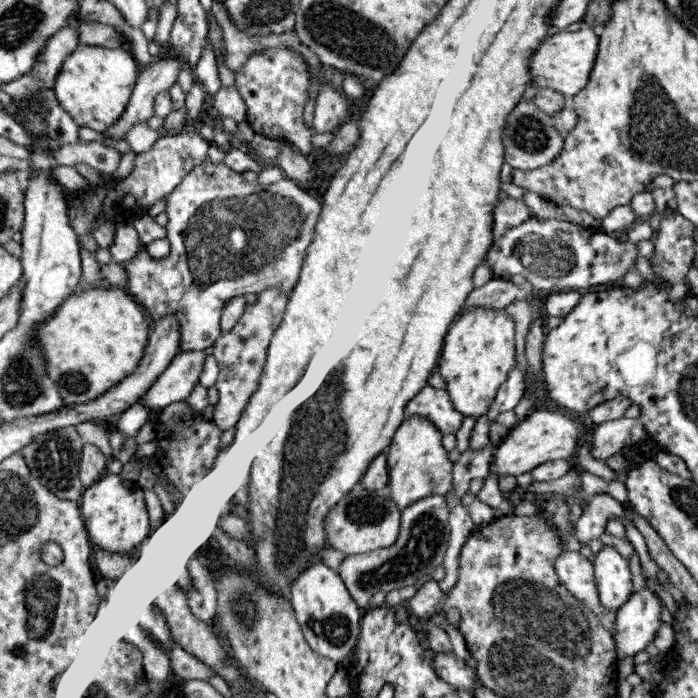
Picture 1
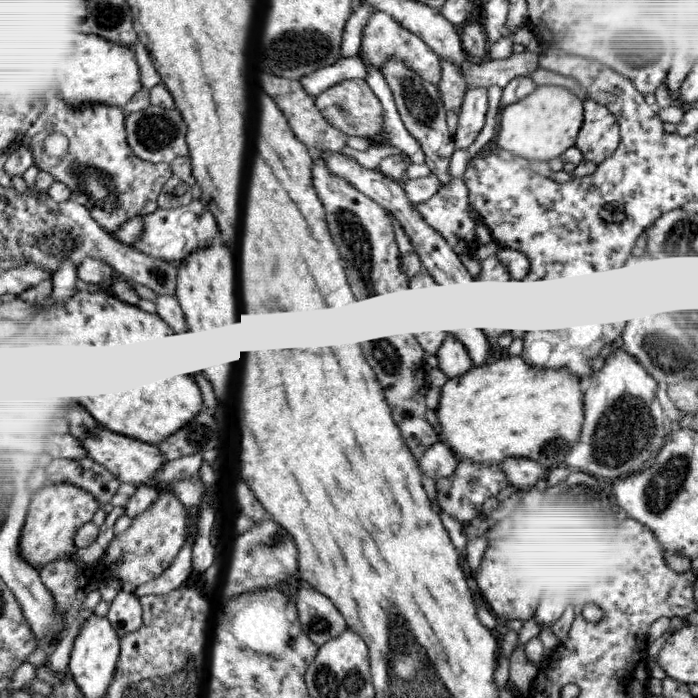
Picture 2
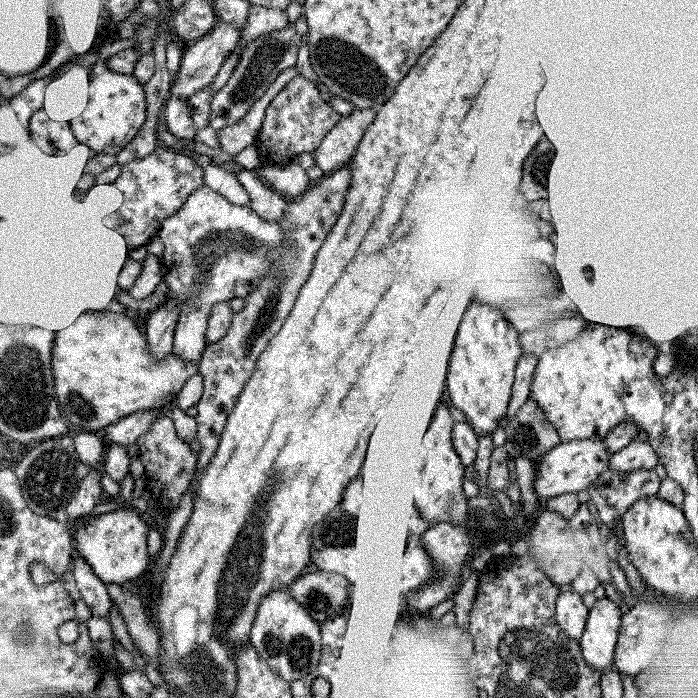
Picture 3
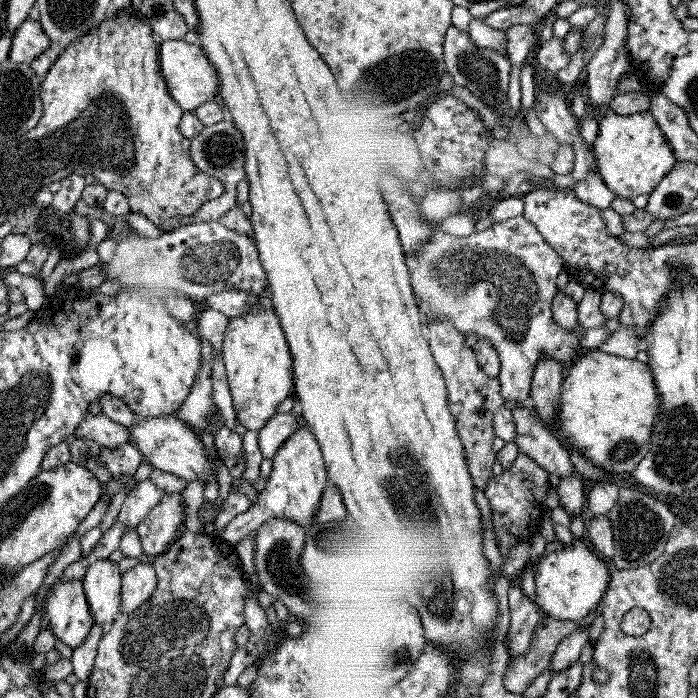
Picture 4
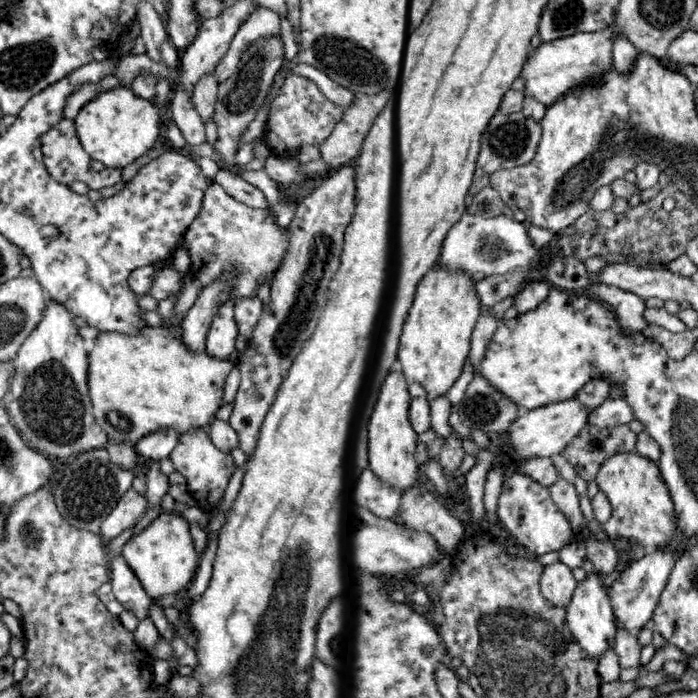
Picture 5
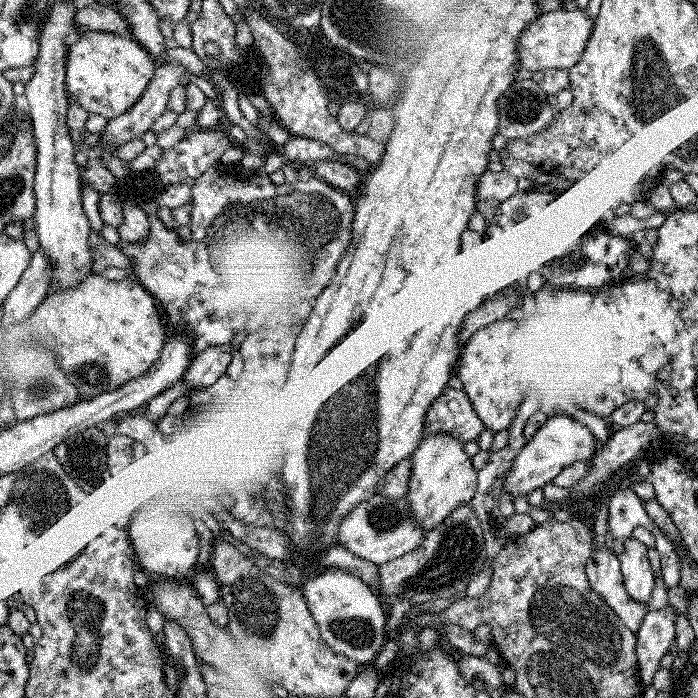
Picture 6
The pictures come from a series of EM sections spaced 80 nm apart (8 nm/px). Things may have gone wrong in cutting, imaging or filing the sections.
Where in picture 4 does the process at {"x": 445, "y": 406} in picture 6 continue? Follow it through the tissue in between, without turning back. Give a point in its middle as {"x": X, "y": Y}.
{"x": 279, "y": 428}

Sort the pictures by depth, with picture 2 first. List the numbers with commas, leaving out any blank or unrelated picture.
2, 5, 3, 4, 1, 6

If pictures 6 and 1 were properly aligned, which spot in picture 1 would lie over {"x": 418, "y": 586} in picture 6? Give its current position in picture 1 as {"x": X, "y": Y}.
{"x": 387, "y": 577}

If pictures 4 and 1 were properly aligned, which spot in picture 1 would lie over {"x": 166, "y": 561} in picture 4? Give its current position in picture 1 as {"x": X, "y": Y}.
{"x": 544, "y": 549}

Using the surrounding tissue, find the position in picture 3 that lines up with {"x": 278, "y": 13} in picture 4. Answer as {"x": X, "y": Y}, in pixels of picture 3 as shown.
{"x": 473, "y": 18}

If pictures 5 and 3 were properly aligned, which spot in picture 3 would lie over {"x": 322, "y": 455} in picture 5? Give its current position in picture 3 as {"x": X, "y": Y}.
{"x": 271, "y": 456}

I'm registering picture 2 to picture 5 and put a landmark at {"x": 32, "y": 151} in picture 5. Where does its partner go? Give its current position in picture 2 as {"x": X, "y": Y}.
{"x": 628, "y": 133}

